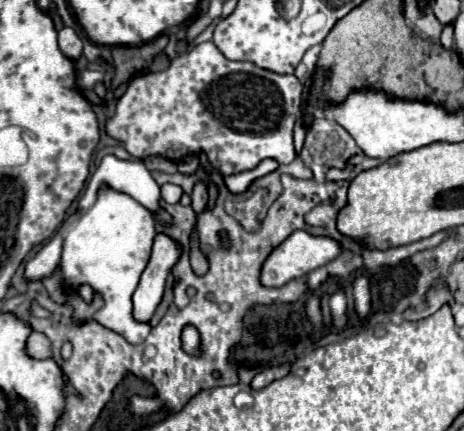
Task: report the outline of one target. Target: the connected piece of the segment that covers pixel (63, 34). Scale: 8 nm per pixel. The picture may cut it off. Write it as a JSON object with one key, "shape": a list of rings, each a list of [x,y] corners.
{"shape":[[[62,28],[58,32],[58,46],[62,54],[68,56],[70,60],[78,60],[82,54],[82,40],[72,28]]]}

